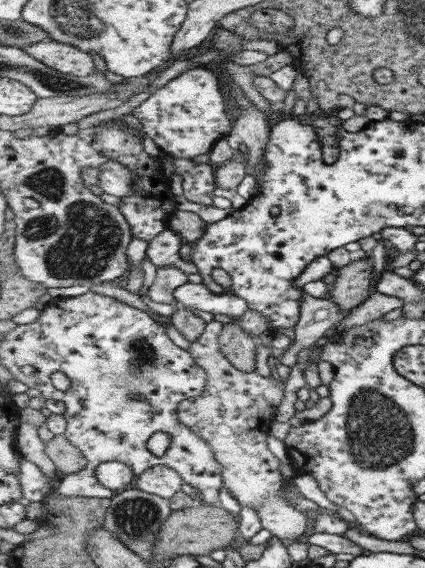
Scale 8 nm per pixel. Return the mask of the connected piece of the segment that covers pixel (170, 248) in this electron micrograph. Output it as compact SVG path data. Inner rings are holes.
M168 229L150 243L148 257L157 267L178 265L181 261L181 249L186 242L181 234Z

